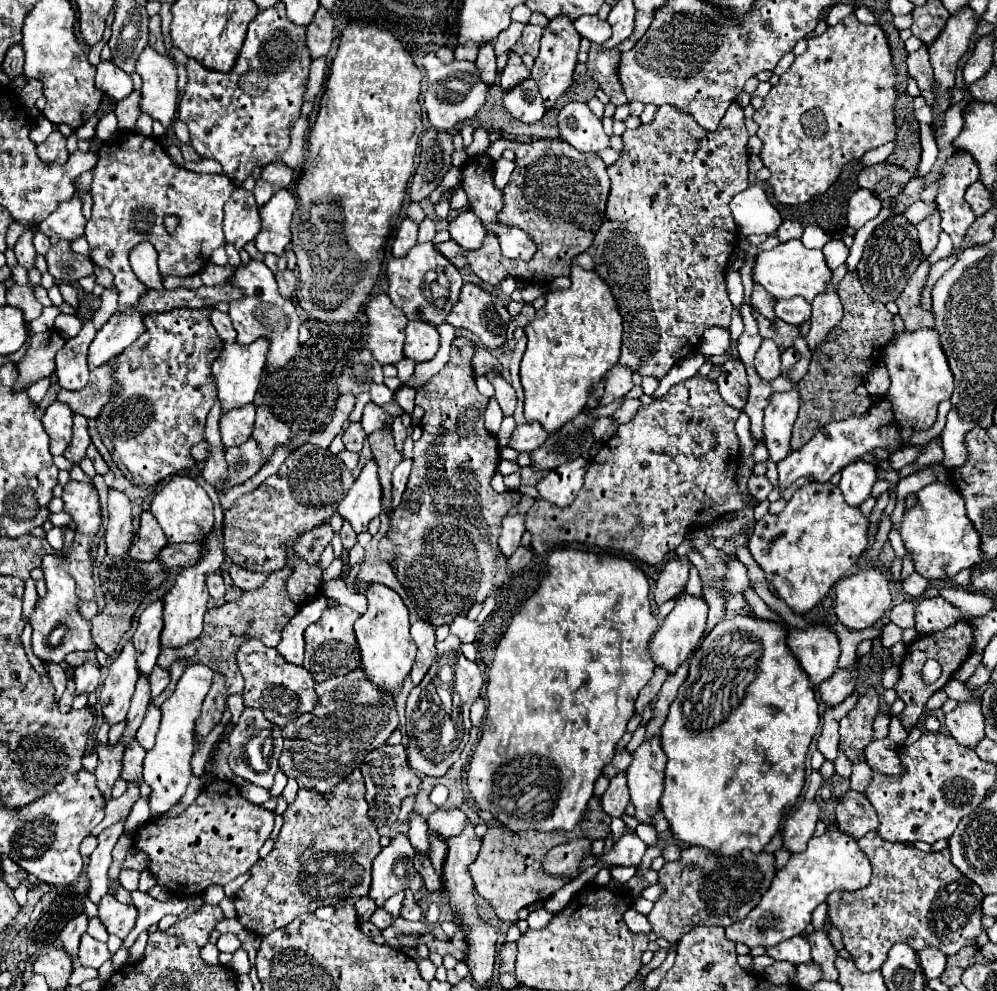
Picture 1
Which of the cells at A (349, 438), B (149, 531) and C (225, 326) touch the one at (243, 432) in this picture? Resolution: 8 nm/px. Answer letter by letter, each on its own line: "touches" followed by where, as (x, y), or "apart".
A: apart
B: apart
C: apart

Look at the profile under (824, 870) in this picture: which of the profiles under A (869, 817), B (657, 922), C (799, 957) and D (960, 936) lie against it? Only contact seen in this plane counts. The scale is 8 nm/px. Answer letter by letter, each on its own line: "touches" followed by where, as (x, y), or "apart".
A: touches (848, 834)
B: touches (757, 904)
C: touches (784, 939)
D: touches (870, 877)

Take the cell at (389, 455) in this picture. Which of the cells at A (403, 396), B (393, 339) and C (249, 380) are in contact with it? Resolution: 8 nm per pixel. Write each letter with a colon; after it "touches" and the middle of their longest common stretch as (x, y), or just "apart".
A: apart
B: apart
C: apart

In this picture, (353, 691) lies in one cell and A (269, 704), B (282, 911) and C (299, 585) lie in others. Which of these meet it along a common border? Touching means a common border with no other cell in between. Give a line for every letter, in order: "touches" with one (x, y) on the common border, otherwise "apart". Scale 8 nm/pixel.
A: touches (305, 712)
B: touches (332, 789)
C: apart

